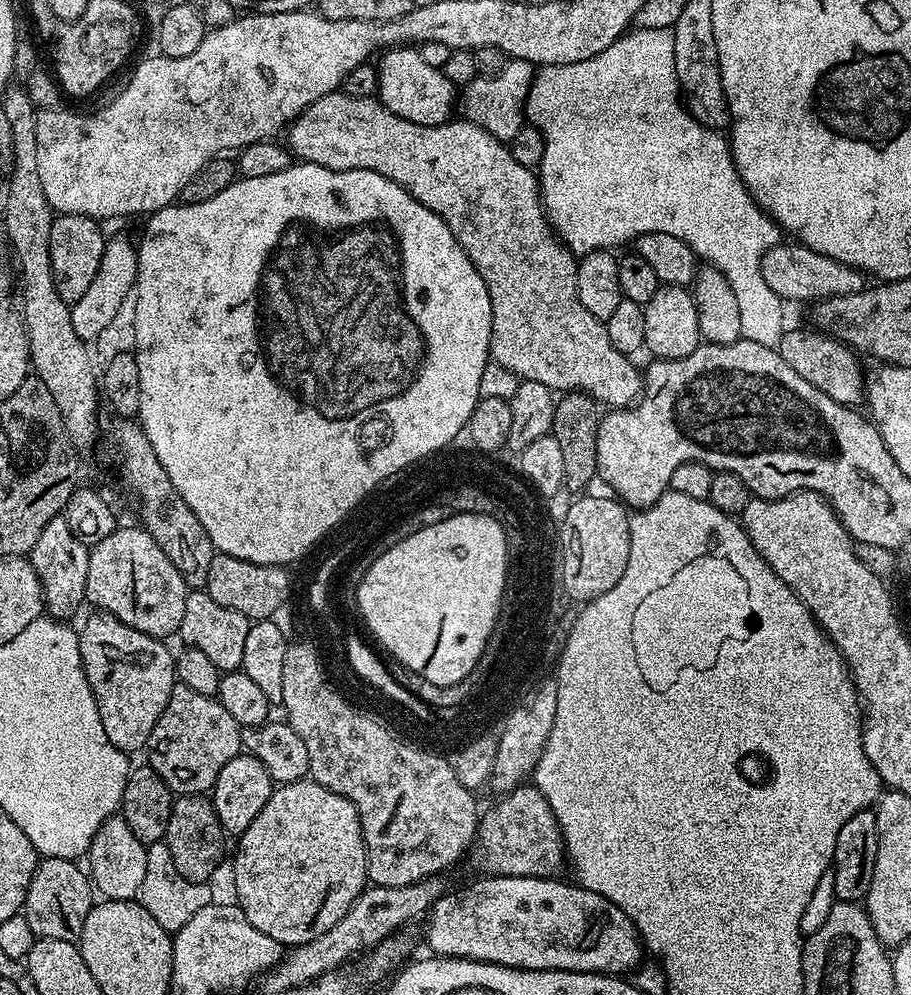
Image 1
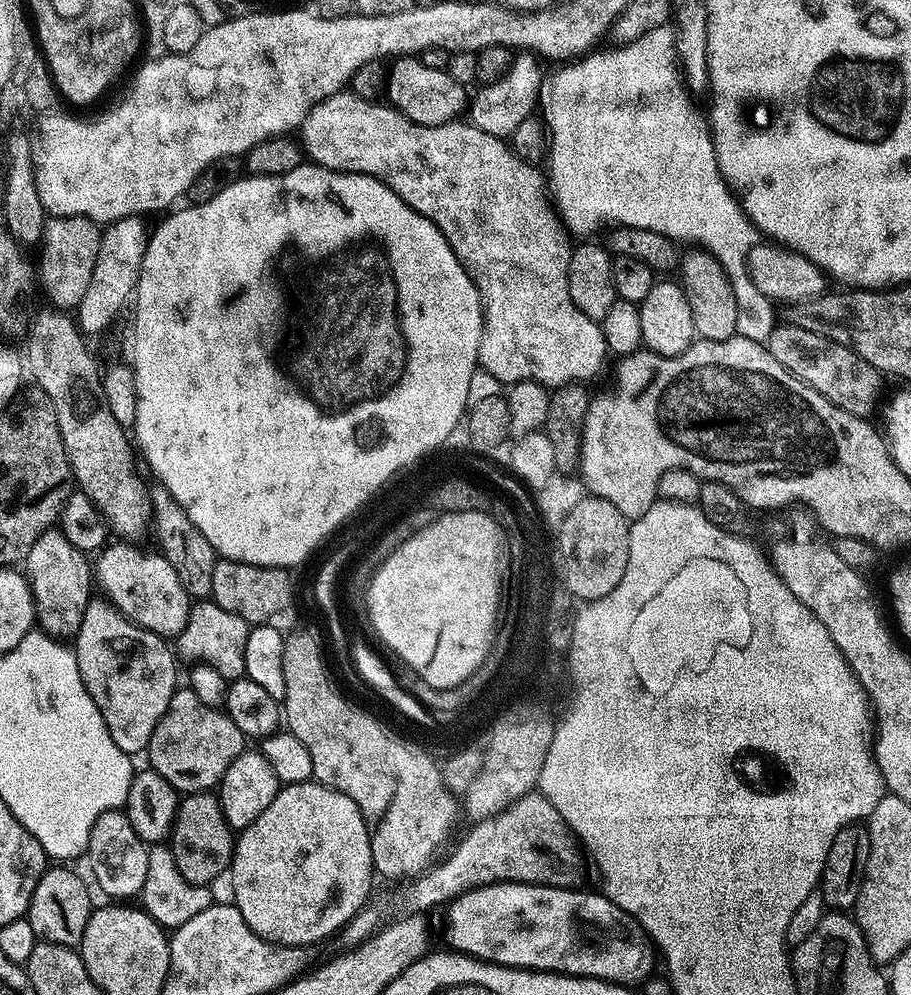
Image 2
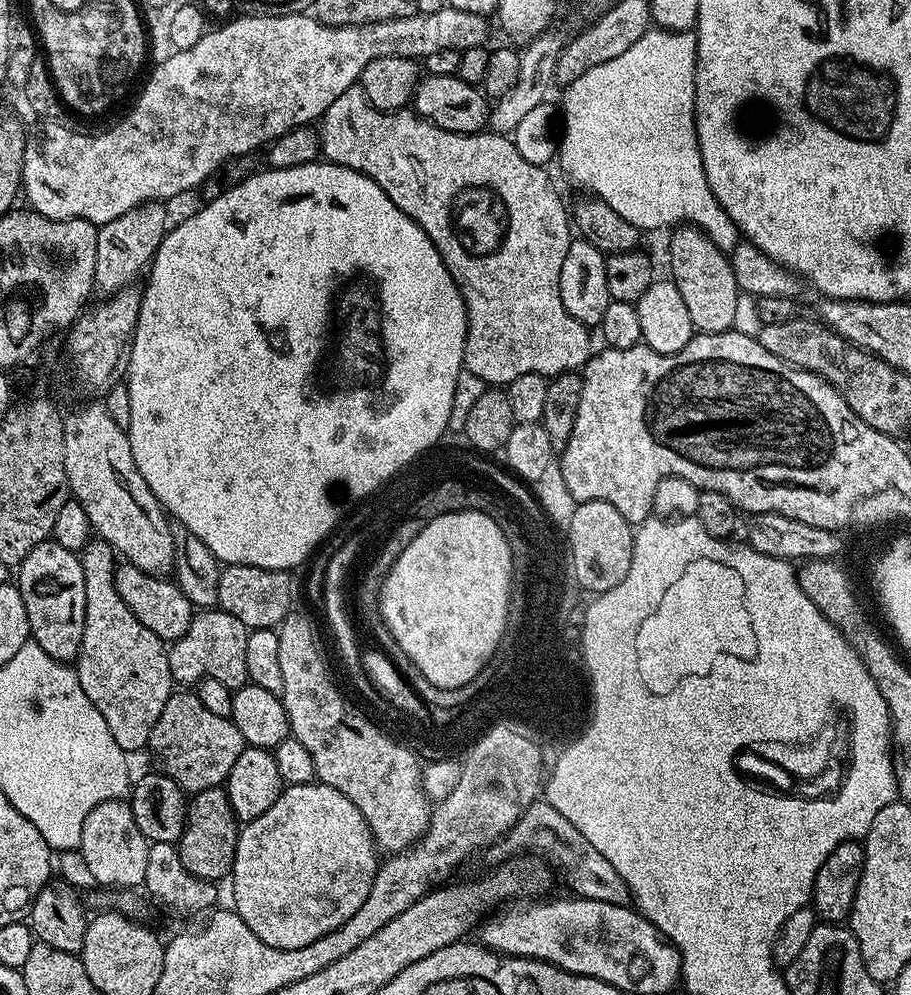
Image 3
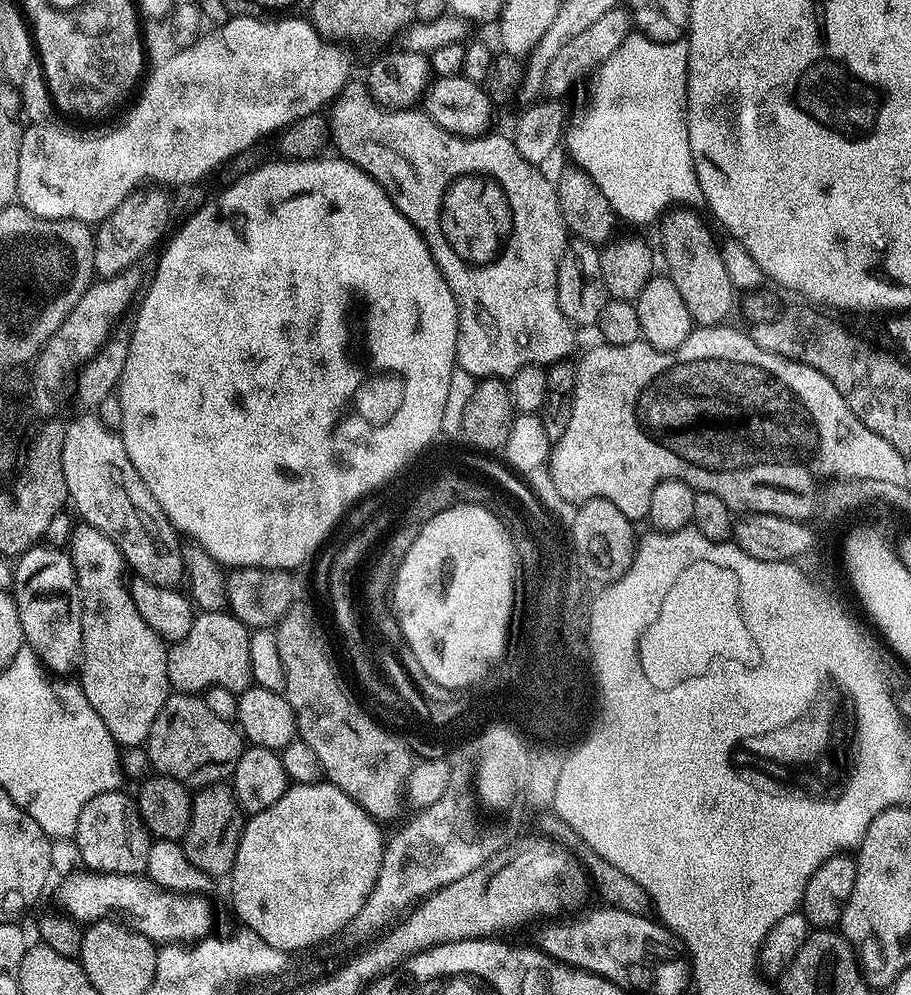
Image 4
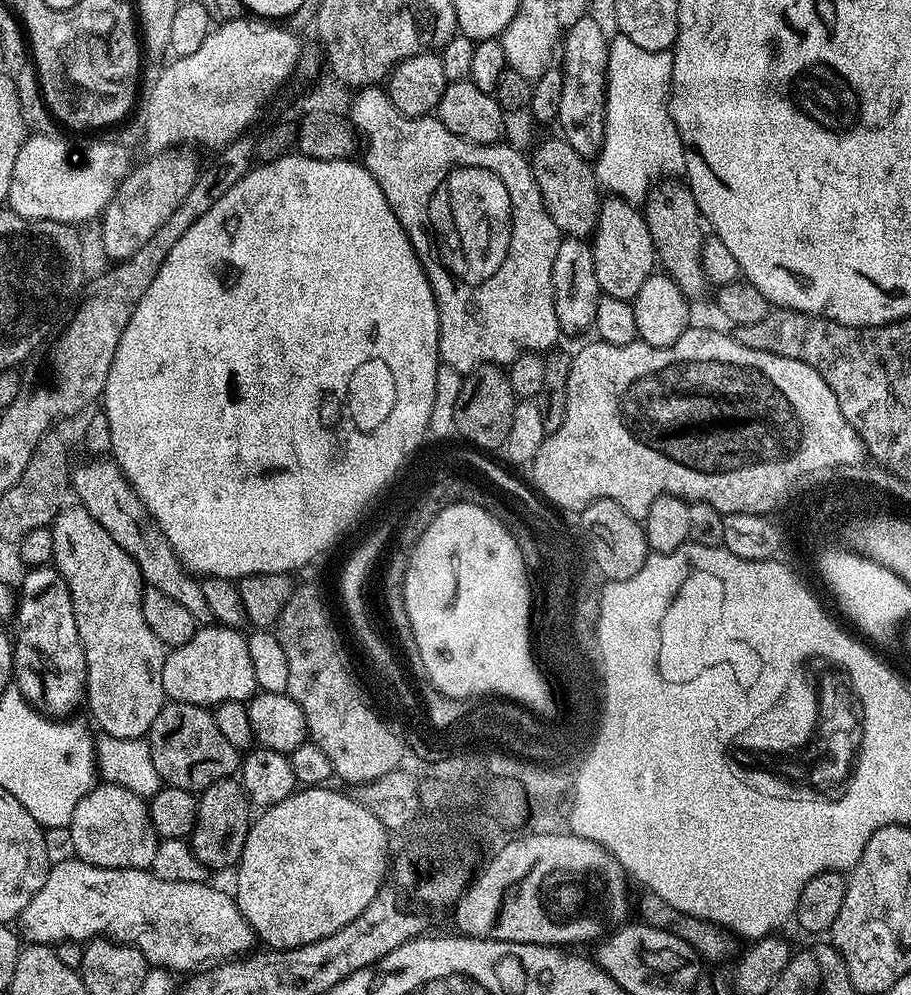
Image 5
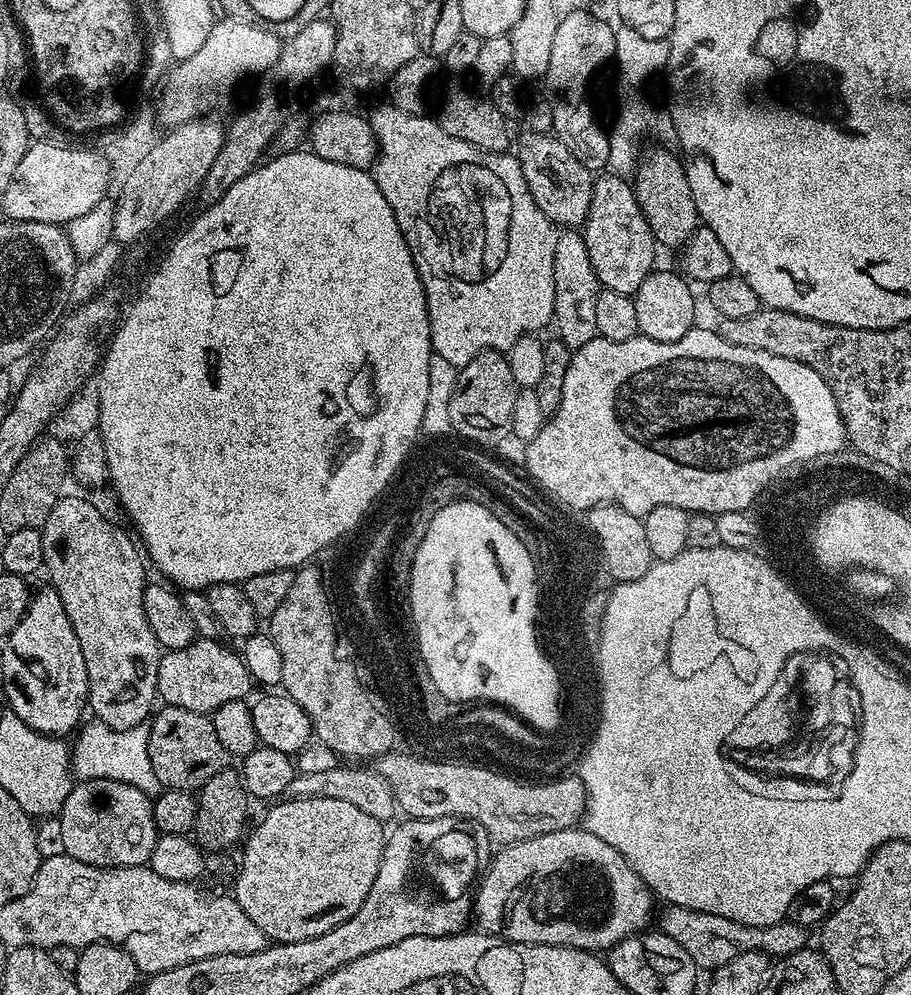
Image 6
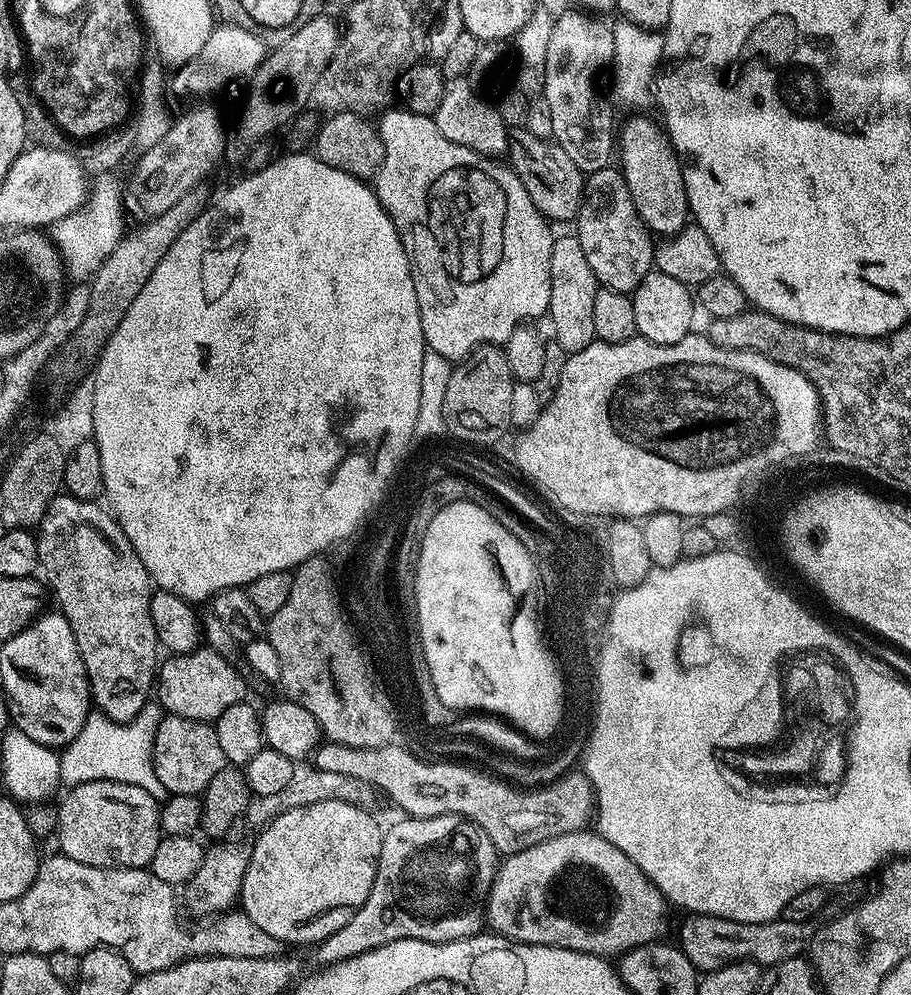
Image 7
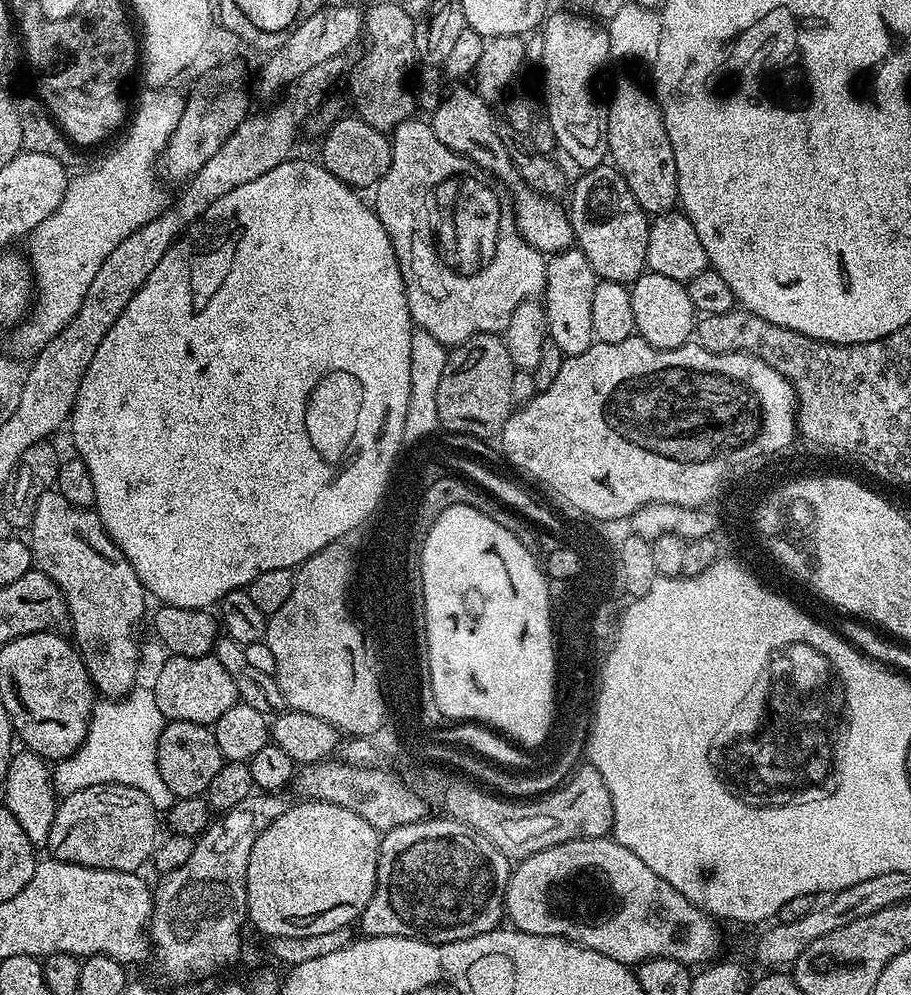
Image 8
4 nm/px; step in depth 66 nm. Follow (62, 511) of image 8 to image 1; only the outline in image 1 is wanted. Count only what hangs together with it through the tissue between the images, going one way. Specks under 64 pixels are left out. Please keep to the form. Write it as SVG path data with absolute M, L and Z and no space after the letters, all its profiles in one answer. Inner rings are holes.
M103 610L93 611L93 616L89 618L84 624L84 629L79 629L78 635L80 637L80 657L82 658L82 666L84 673L88 679L90 690L96 699L98 705L98 714L102 718L102 726L106 730L106 738L110 738L110 742L115 748L119 748L125 754L133 754L139 750L147 749L148 739L150 738L150 730L154 730L154 722L158 722L158 718L162 714L162 710L166 710L166 702L170 702L170 694L173 688L178 683L176 674L176 662L174 659L173 649L168 649L163 639L151 636L150 634L142 634L142 630L134 630L130 626L126 626L126 622L122 622L118 618L114 618L110 613Z

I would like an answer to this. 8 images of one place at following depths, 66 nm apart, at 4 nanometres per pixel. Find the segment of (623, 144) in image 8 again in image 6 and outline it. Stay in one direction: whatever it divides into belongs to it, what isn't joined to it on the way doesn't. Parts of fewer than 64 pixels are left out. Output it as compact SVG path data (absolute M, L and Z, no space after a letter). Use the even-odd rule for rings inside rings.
M652 148L645 156L643 153L634 165L634 187L638 206L642 206L642 214L657 245L664 247L665 244L676 250L695 234L698 217L694 194L690 194L688 175L684 173L684 160L673 152L667 152L664 148Z

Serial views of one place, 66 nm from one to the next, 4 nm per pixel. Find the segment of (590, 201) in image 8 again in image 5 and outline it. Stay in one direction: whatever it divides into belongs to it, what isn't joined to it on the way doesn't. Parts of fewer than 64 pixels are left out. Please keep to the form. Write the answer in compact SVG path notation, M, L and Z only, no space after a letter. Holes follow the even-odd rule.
M613 195L601 199L598 222L590 243L594 254L594 274L598 274L598 286L601 293L610 298L632 301L638 290L642 290L646 278L657 271L658 257L654 238L650 238L643 211L631 200Z

